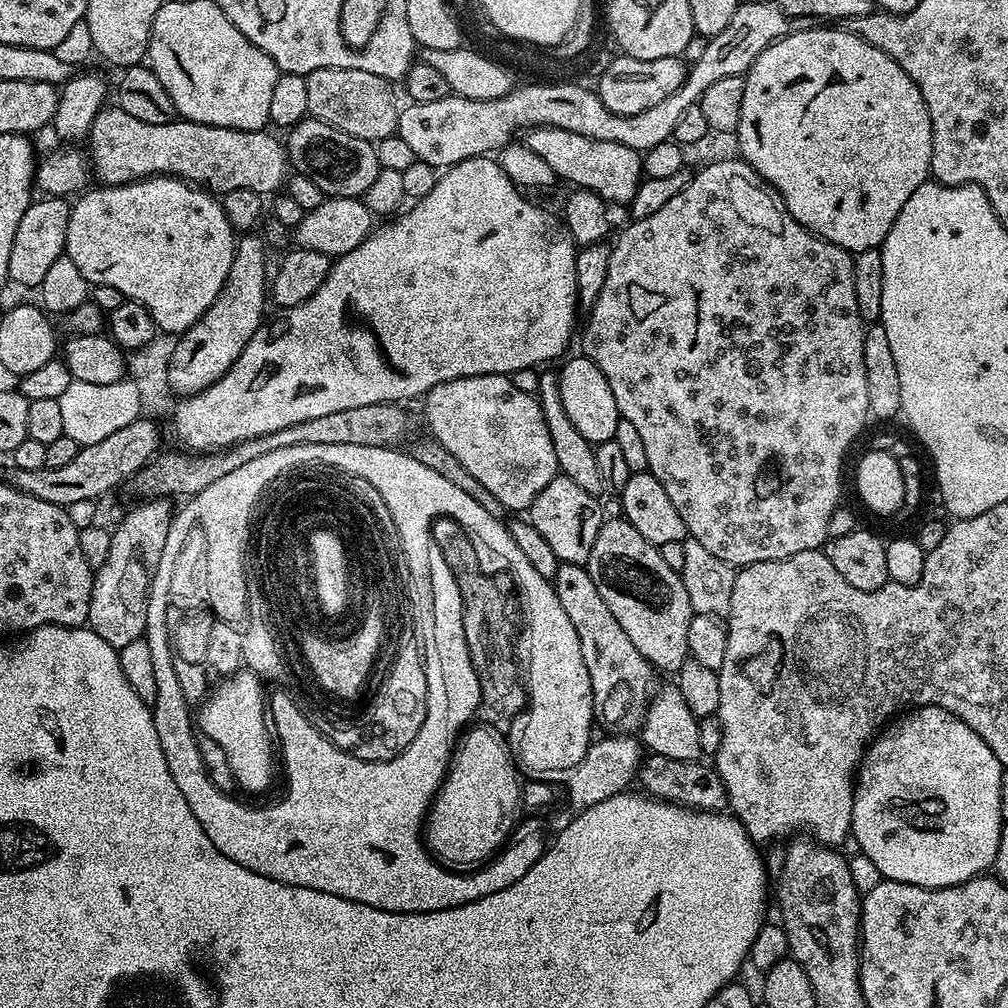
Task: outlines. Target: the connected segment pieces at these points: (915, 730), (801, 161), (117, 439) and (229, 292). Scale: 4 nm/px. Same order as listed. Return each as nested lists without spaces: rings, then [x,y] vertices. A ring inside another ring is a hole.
[[[913,707],[905,711],[895,722],[889,723],[868,745],[868,751],[864,753],[864,759],[861,760],[856,773],[856,793],[850,835],[858,840],[862,853],[874,862],[885,880],[906,882],[910,886],[923,888],[949,888],[973,880],[993,867],[995,854],[998,851],[999,834],[1006,823],[1000,809],[1001,771],[1002,765],[998,762],[998,758],[994,758],[994,750],[990,750],[990,746],[986,746],[986,742],[982,742],[982,738],[978,738],[978,734],[974,734],[974,730],[966,726],[966,722],[962,722],[945,708]]]
[[[843,27],[807,28],[805,32],[795,32],[774,42],[766,50],[762,50],[762,54],[758,54],[758,58],[744,76],[746,94],[743,95],[742,118],[735,135],[740,136],[739,155],[744,163],[750,165],[775,192],[779,192],[786,210],[801,226],[815,236],[821,236],[822,239],[855,254],[879,248],[883,244],[886,234],[890,234],[890,226],[894,226],[894,218],[902,214],[902,206],[906,206],[910,194],[914,194],[914,190],[918,190],[918,186],[922,186],[929,179],[932,170],[932,127],[926,102],[910,74],[906,74],[906,70],[902,70],[902,66],[898,66],[894,58],[878,50],[878,46],[870,46],[870,42],[866,42],[855,32],[843,32],[840,28]]]
[[[136,419],[122,430],[107,435],[102,442],[81,447],[79,454],[67,466],[44,467],[42,470],[22,470],[9,467],[6,482],[19,492],[30,494],[34,498],[42,498],[42,502],[57,504],[67,509],[69,504],[83,500],[99,501],[99,496],[112,492],[123,480],[137,475],[148,461],[157,455],[156,446],[160,442],[160,428],[152,420]]]
[[[244,234],[237,239],[236,256],[230,262],[230,274],[226,274],[226,283],[222,286],[218,298],[214,298],[210,310],[206,310],[206,314],[202,314],[202,318],[198,318],[198,322],[194,322],[190,330],[179,333],[169,364],[168,382],[173,393],[201,392],[206,386],[218,382],[218,378],[222,378],[222,374],[226,374],[226,370],[234,366],[238,354],[246,350],[246,342],[254,338],[254,334],[264,323],[266,319],[264,303],[270,300],[270,276],[269,273],[264,273],[268,268],[268,248],[264,245],[263,238],[256,235]]]

